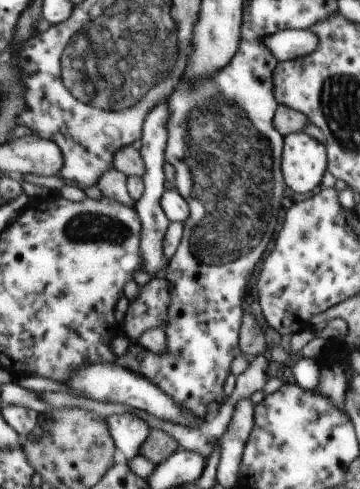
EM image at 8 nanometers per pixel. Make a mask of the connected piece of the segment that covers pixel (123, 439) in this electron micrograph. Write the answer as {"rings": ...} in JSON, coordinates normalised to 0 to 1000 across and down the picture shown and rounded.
{"rings":[[[356,845],[303,851],[297,865],[325,920],[336,920],[353,941],[381,933],[411,896],[411,865]]]}

